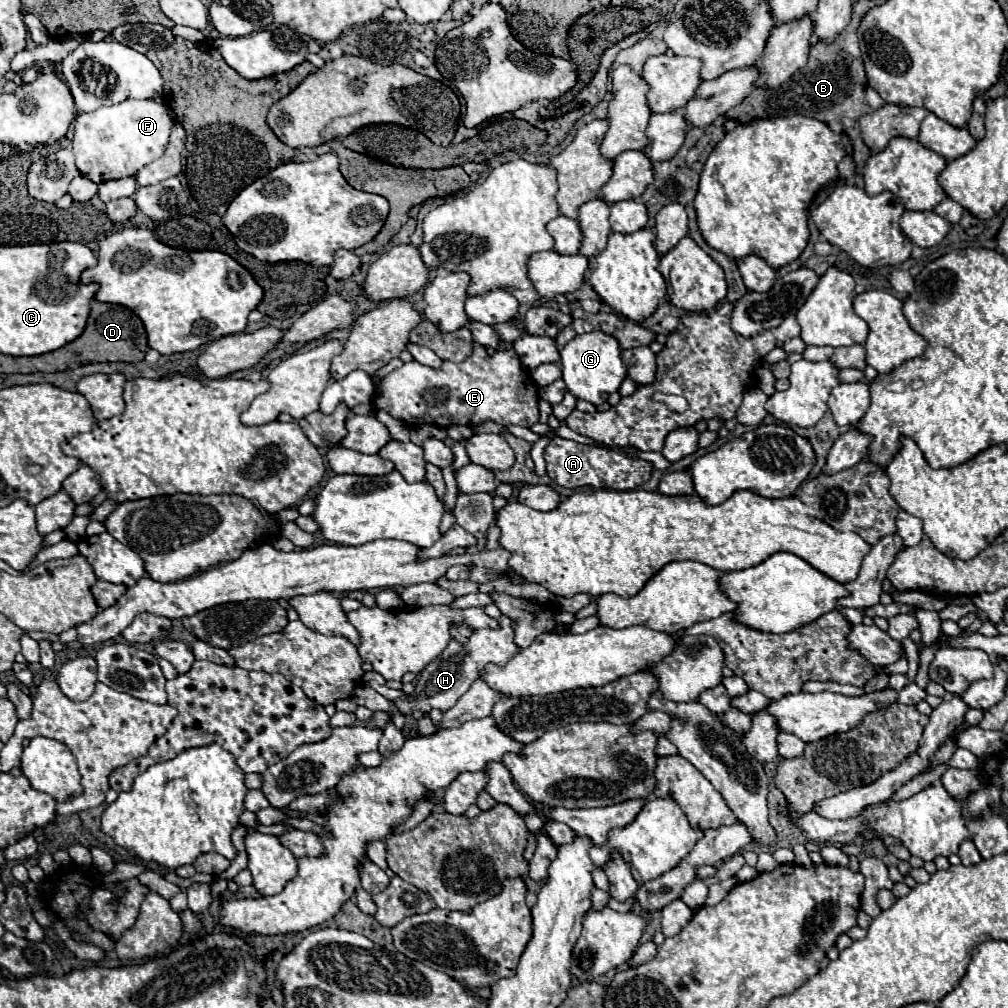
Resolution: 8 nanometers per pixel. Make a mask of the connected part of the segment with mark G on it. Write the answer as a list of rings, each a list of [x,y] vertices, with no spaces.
[[[602,332],[582,334],[570,340],[560,352],[560,364],[562,364],[562,380],[566,384],[566,390],[576,400],[588,400],[594,406],[606,402],[608,396],[616,392],[622,380],[626,378],[626,364],[622,364],[618,342]]]

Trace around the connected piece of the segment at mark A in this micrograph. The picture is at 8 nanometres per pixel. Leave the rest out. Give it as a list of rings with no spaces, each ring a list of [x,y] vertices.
[[[552,438],[544,450],[544,460],[546,460],[546,472],[556,484],[576,490],[582,486],[592,486],[592,488],[610,488],[610,490],[632,490],[638,482],[646,482],[652,472],[652,464],[642,460],[642,458],[630,458],[620,452],[612,452],[606,448],[598,446],[586,446],[578,444],[574,440],[564,440],[564,438]]]

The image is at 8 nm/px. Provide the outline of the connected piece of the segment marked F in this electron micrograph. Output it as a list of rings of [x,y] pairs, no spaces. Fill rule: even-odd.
[[[130,98],[114,106],[102,106],[94,112],[78,114],[74,120],[74,140],[72,140],[76,166],[82,176],[96,184],[134,176],[142,166],[164,154],[172,124],[174,124],[172,110],[166,104],[154,100]]]

